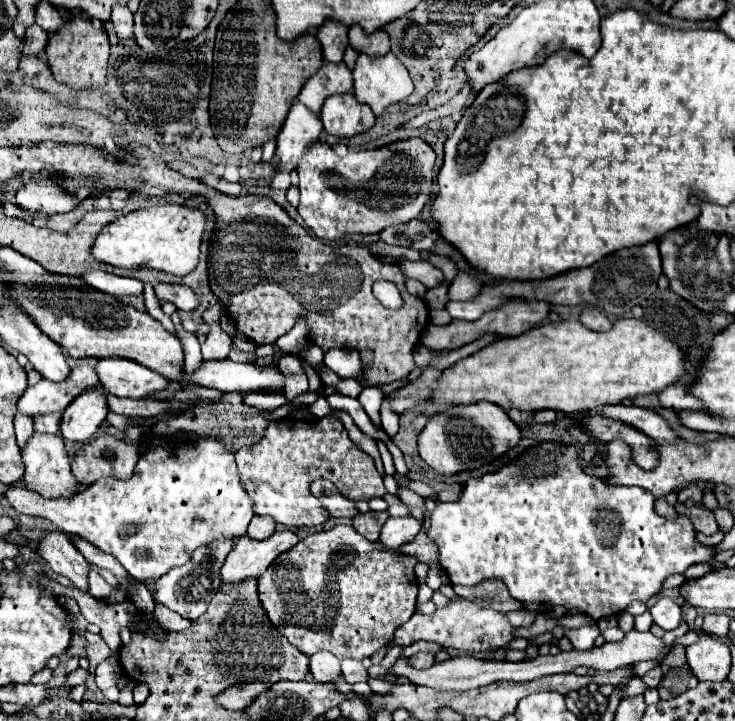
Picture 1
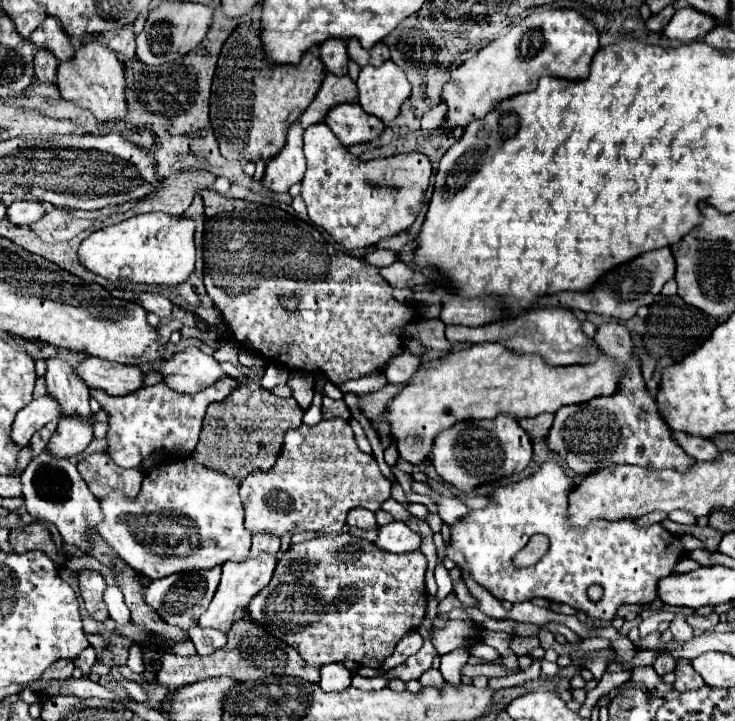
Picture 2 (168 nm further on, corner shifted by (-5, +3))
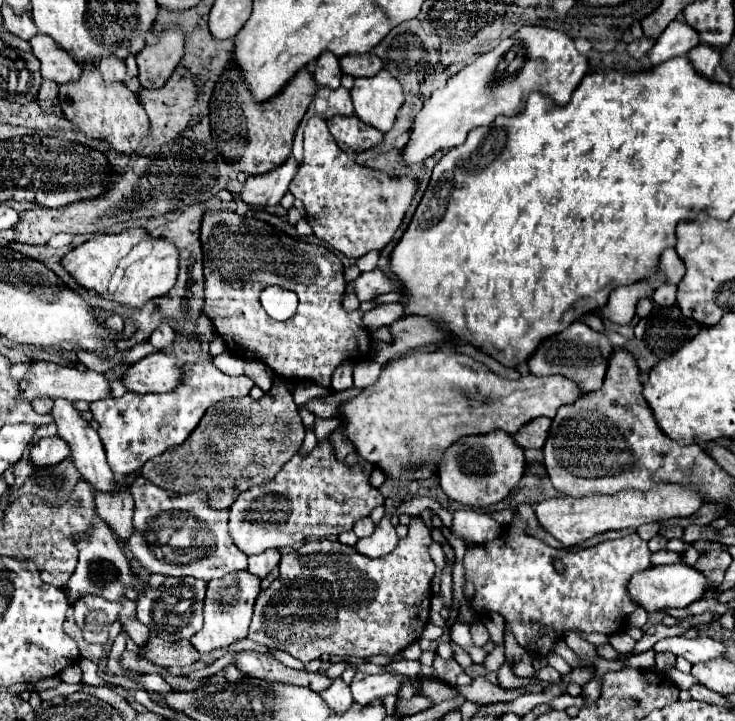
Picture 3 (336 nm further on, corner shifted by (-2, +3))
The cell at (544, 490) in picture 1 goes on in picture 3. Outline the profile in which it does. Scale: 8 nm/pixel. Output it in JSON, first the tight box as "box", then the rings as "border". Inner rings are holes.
{"box":[464,512,652,654],"border":[[[514,512],[510,526],[492,542],[474,544],[468,548],[464,556],[464,568],[468,580],[476,586],[476,594],[470,600],[470,606],[476,612],[498,612],[506,618],[506,630],[510,630],[518,644],[534,654],[548,654],[558,638],[564,636],[566,630],[582,630],[582,632],[602,632],[612,636],[626,626],[626,616],[638,608],[628,592],[628,582],[634,574],[652,568],[650,560],[652,552],[648,542],[642,540],[636,532],[632,536],[624,536],[620,540],[600,542],[588,550],[556,550],[528,534],[528,522]],[[560,558],[566,566],[564,574],[558,574],[552,566],[552,560]]]}

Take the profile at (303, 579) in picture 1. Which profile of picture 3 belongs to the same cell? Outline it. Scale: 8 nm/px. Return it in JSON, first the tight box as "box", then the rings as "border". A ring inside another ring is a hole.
{"box":[248,516,436,664],"border":[[[410,516],[408,536],[382,558],[366,558],[354,546],[346,546],[340,540],[306,542],[302,548],[282,556],[278,578],[256,598],[248,638],[272,650],[284,650],[304,664],[318,660],[322,654],[370,658],[378,654],[392,656],[404,650],[420,638],[430,616],[430,582],[436,568],[428,554],[430,542],[430,530],[420,516]]]}

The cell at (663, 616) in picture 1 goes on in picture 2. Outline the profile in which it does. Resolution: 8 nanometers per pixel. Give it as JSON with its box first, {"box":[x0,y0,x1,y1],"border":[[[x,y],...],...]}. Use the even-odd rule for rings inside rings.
{"box":[669,616,693,642],"border":[[[681,616],[671,622],[671,628],[669,628],[669,630],[671,630],[671,634],[673,634],[673,642],[687,642],[689,638],[693,638],[691,626],[689,626],[687,622],[683,622]]]}

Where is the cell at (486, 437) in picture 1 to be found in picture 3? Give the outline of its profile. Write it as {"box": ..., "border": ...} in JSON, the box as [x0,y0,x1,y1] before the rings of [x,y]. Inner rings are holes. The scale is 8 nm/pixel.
{"box":[440,430,526,508],"border":[[[494,430],[488,434],[472,434],[456,440],[440,462],[440,486],[448,498],[464,506],[488,508],[508,496],[508,492],[518,484],[526,468],[524,450],[516,444],[512,434],[504,430]]]}

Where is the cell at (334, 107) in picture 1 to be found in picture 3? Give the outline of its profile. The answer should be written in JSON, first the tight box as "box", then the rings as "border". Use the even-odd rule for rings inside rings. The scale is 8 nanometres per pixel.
{"box":[326,116,384,154],"border":[[[334,116],[334,118],[328,118],[326,122],[338,146],[348,154],[374,148],[384,138],[380,130],[362,122],[358,116]]]}

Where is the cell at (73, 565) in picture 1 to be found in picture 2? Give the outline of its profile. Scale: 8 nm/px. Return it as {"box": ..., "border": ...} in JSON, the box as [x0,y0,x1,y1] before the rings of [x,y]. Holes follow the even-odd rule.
{"box":[79,570,109,622],"border":[[[83,570],[79,574],[79,590],[81,590],[81,598],[85,602],[85,608],[99,622],[105,622],[109,618],[109,612],[105,610],[105,602],[103,602],[105,586],[107,584],[105,584],[103,576],[97,572]]]}

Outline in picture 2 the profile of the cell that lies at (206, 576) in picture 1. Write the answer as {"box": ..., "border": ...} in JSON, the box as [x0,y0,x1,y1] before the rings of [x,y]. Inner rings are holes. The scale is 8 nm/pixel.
{"box":[143,566,221,630],"border":[[[217,566],[213,570],[181,572],[181,574],[165,576],[161,580],[153,580],[143,590],[143,600],[145,600],[145,604],[149,604],[161,616],[161,620],[165,620],[171,626],[187,630],[191,626],[197,626],[201,614],[207,610],[209,602],[213,600],[213,594],[215,594],[217,584],[219,584],[219,574],[221,574],[221,568]]]}

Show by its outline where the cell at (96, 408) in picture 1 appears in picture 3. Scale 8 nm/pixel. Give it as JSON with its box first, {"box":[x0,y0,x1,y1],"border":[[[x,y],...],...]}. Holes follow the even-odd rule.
{"box":[30,438,70,466],"border":[[[42,438],[30,450],[30,462],[34,466],[56,466],[70,456],[70,446],[62,442],[62,438]]]}

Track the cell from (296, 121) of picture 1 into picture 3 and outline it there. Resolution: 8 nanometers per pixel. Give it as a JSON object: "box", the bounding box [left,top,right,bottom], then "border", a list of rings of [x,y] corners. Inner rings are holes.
{"box":[240,156,298,206],"border":[[[290,156],[284,164],[280,164],[278,168],[266,172],[266,174],[248,176],[240,198],[246,204],[274,206],[288,192],[288,184],[294,178],[296,170],[298,170],[298,162],[294,156]]]}

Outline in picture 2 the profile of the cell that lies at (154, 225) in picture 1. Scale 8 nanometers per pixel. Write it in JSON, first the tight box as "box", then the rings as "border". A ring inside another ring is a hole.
{"box":[79,212,195,286],"border":[[[161,212],[133,216],[119,224],[107,226],[103,230],[93,232],[85,238],[79,246],[79,262],[89,268],[93,274],[99,274],[115,283],[118,279],[129,279],[139,284],[153,284],[153,286],[177,286],[189,278],[195,268],[195,242],[193,242],[195,222],[181,216],[169,216]]]}

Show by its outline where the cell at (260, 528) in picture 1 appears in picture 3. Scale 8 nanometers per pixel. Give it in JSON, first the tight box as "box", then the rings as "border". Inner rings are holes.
{"box":[248,548,280,578],"border":[[[270,548],[262,554],[254,554],[254,556],[248,556],[248,570],[252,574],[258,574],[260,578],[264,578],[272,568],[276,568],[276,564],[280,562],[280,552]]]}

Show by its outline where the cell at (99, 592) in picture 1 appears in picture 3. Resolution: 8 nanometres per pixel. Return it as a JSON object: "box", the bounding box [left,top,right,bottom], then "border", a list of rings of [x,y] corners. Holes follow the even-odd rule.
{"box":[118,616,150,646],"border":[[[118,616],[118,620],[120,620],[120,624],[122,624],[122,630],[126,630],[126,634],[128,634],[138,646],[142,646],[142,642],[146,642],[150,630],[148,630],[142,622],[138,622],[138,618]]]}

